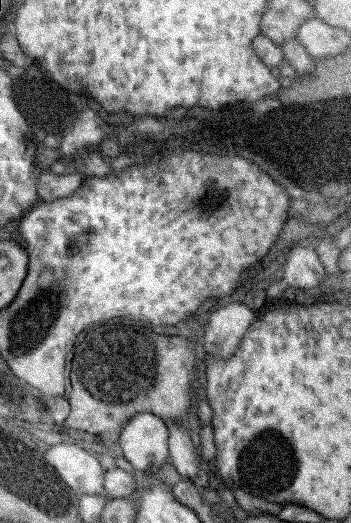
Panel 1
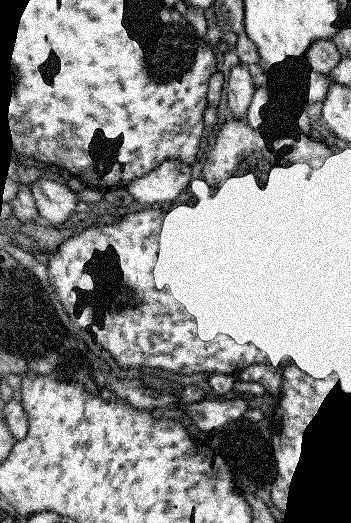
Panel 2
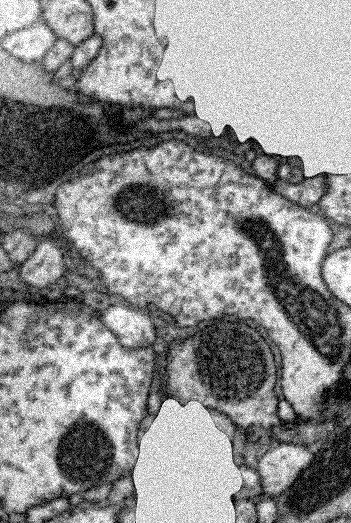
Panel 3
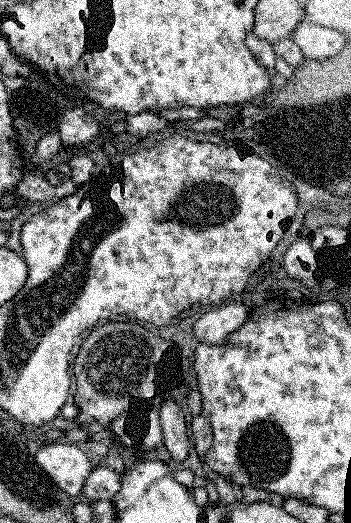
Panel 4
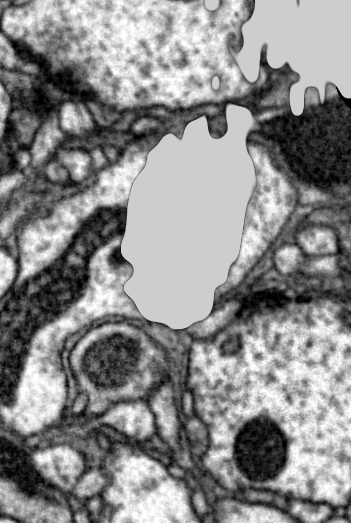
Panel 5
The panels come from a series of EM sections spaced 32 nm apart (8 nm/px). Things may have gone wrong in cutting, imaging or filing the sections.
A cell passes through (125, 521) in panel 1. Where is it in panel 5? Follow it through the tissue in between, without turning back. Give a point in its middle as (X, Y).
(93, 507)

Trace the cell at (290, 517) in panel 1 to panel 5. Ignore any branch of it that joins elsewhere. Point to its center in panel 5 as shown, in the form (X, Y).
(309, 513)

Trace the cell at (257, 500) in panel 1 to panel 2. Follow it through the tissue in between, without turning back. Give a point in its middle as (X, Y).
(197, 18)

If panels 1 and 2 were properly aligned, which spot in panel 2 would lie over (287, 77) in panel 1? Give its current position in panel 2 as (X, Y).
(8, 383)

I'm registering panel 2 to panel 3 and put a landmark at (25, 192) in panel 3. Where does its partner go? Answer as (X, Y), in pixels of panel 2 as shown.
(16, 262)

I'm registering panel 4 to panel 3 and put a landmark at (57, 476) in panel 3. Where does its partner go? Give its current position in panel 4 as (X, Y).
(293, 476)

